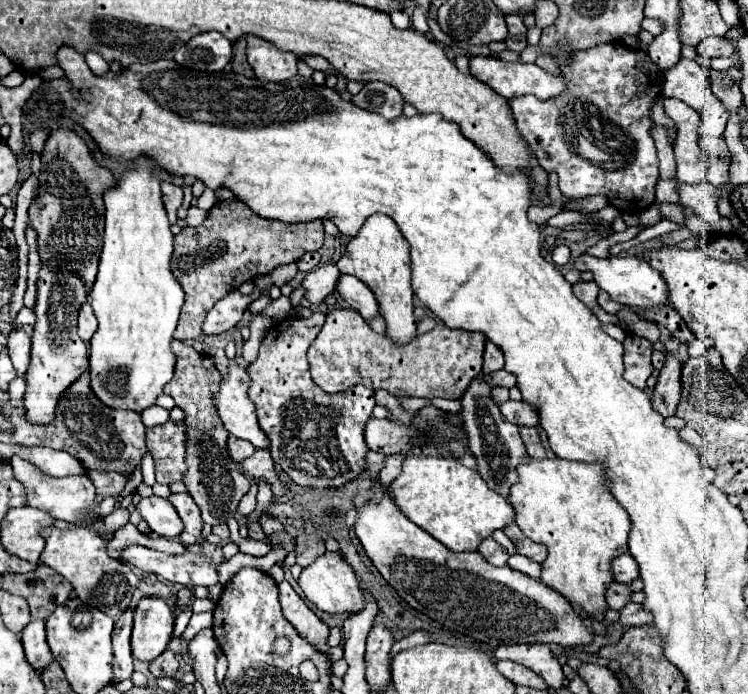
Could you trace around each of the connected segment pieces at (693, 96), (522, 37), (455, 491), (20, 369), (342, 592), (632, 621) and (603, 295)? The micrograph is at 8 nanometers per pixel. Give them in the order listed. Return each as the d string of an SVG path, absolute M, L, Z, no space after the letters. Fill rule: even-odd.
M681 58L677 62L677 66L673 66L669 72L663 74L665 76L665 84L663 84L663 96L673 96L683 100L685 104L693 106L701 117L698 135L701 138L701 146L707 152L707 180L721 188L725 184L729 184L729 150L723 139L723 133L729 118L729 113L721 104L721 100L717 100L717 96L713 96L711 92L711 83L709 71L701 68L695 60L687 60Z
M515 14L505 16L505 22L507 22L507 28L509 28L509 34L505 38L507 50L521 52L527 46L527 28L525 28L521 16L515 16Z
M407 456L403 472L393 480L389 492L409 520L427 530L453 552L477 550L481 540L491 536L493 530L505 528L515 520L513 506L507 498L491 492L477 470L463 466L455 458Z
M15 330L9 334L9 356L11 356L11 362L17 370L17 374L25 374L27 372L27 366L29 366L29 352L31 352L31 338L27 332L23 330Z
M327 552L325 556L319 556L309 568L305 568L301 572L297 582L303 590L303 594L307 596L307 600L323 612L347 614L347 612L357 612L357 608L359 610L363 608L361 606L363 604L363 594L361 594L359 580L355 576L355 572L351 570L351 566L341 556L337 556L337 552Z
M629 602L623 610L619 610L619 624L623 628L633 628L633 626L643 626L643 624L651 624L651 614L643 610L641 604Z
M599 292L599 296L597 296L597 302L599 302L599 306L605 310L605 312L609 312L609 314L617 314L619 310L625 310L625 308L629 308L629 306L621 306L620 303L615 302L607 292Z

